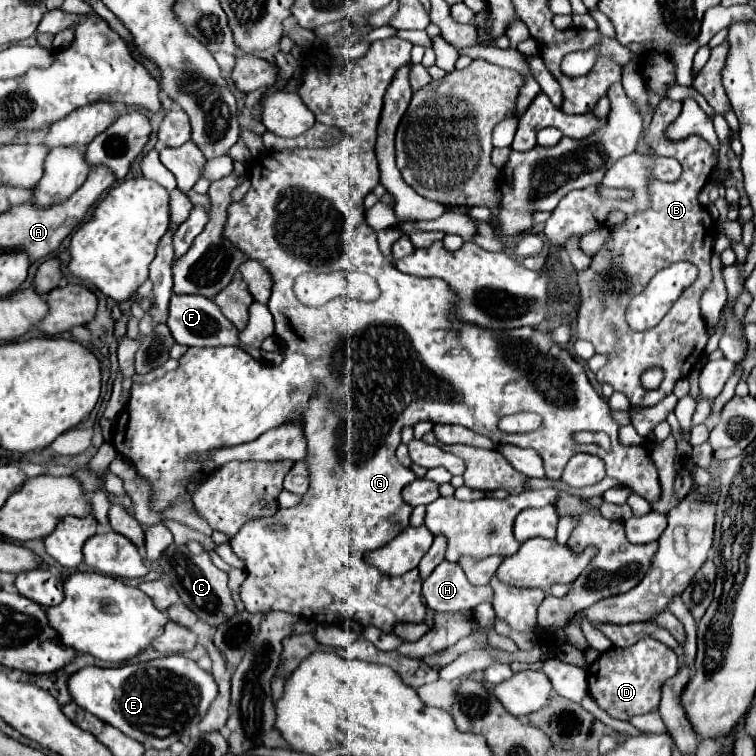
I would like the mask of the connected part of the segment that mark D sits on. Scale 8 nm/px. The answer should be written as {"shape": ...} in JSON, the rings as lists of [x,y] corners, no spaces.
{"shape":[[[644,637],[626,649],[612,647],[604,651],[588,667],[588,693],[610,717],[628,721],[634,715],[658,709],[660,689],[666,679],[678,673],[678,667],[678,655],[670,647],[654,641],[652,637]]]}

